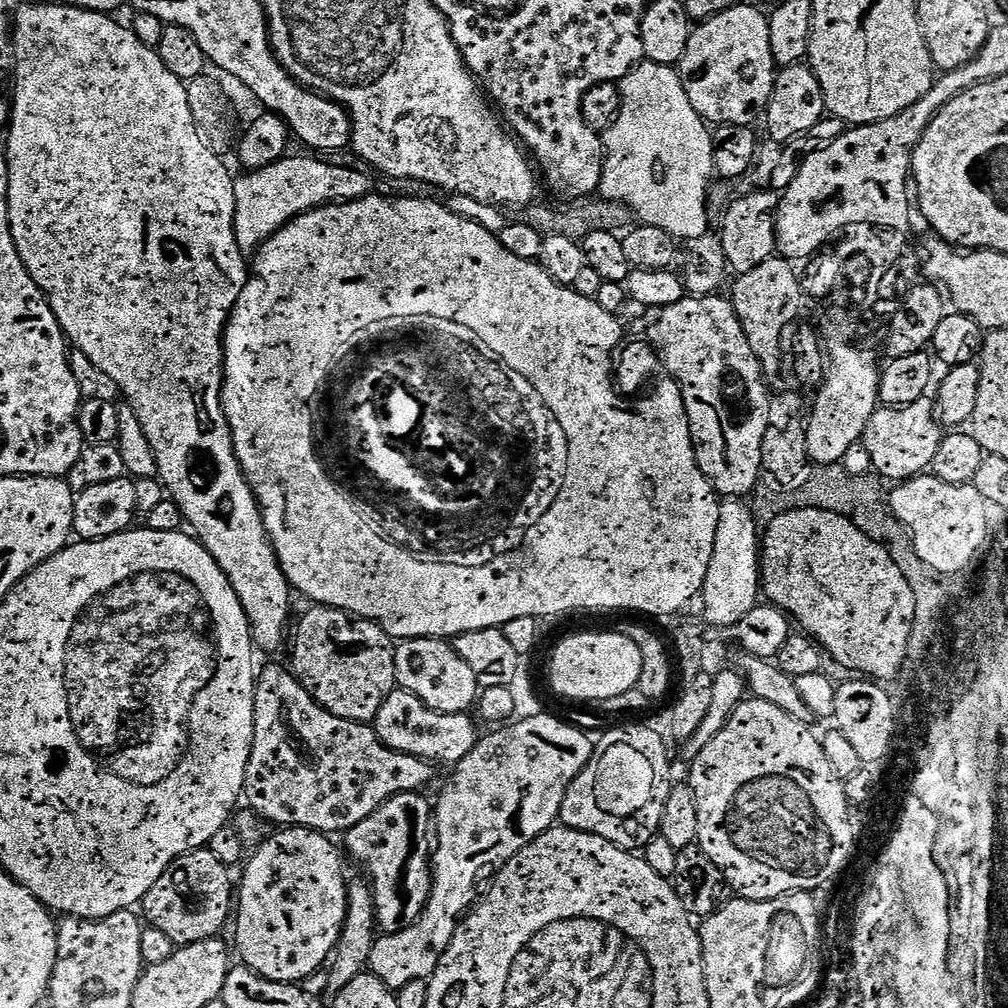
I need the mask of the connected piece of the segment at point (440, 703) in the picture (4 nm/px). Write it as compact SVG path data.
M414 638L395 645L394 666L396 683L401 689L414 694L430 710L442 714L468 714L477 707L481 687L470 665L458 658L455 647L444 638Z

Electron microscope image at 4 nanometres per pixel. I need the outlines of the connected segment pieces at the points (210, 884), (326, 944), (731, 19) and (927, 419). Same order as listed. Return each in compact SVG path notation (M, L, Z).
M207 847L187 852L169 866L154 882L142 901L142 916L151 927L162 930L174 946L215 940L221 935L224 923L234 912L234 880L228 877L230 868Z
M285 827L277 832L280 833L270 837L253 854L244 872L244 881L241 884L239 881L238 907L234 912L236 944L244 959L241 960L243 967L254 969L267 980L294 984L304 982L307 976L314 975L320 967L323 969L335 953L347 918L349 885L344 884L341 849L336 849L328 841L331 839L327 835L312 832L308 828Z
M742 2L733 8L727 8L717 16L703 21L688 39L688 49L678 65L680 80L686 90L686 98L690 98L690 106L709 125L726 124L755 125L756 119L763 117L768 111L768 103L776 85L778 65L770 50L770 26L768 16L758 9L751 8L748 2Z
M925 398L905 404L902 408L889 408L887 406L877 407L876 412L870 418L862 437L862 448L868 451L872 464L888 480L903 482L927 473L932 467L932 459L938 454L938 448L942 439L942 425L934 411L934 404L931 399Z

